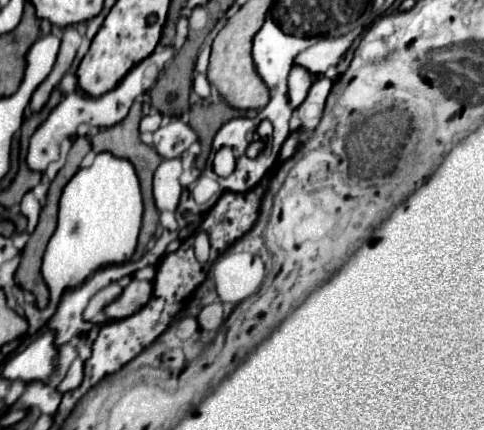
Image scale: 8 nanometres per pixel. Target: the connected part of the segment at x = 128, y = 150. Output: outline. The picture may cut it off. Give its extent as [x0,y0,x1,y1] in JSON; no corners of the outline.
[91,99,161,237]

